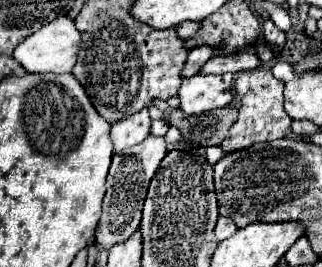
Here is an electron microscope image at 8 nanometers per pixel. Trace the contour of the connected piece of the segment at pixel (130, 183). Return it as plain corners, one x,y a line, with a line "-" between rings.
147,135
145,141
141,141
139,145
131,147
131,149
123,149
123,153
113,155
111,169
107,175
107,193
103,199
103,215
97,225
97,233
95,233
95,241
103,249
111,247
115,241
125,241
125,237
129,237
131,231
135,231
139,227
141,209
143,209
149,181
155,175
165,153
167,153
165,137

